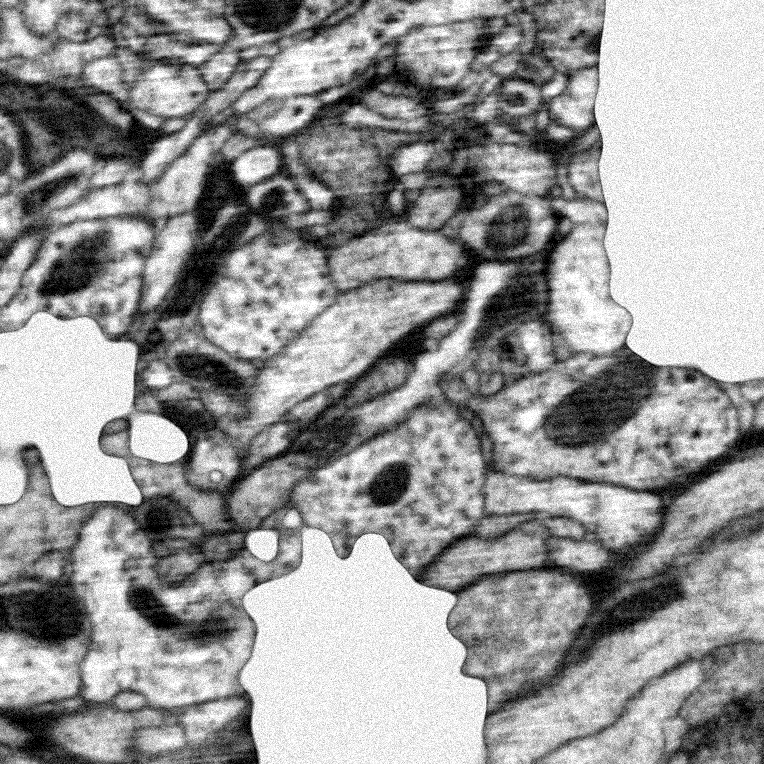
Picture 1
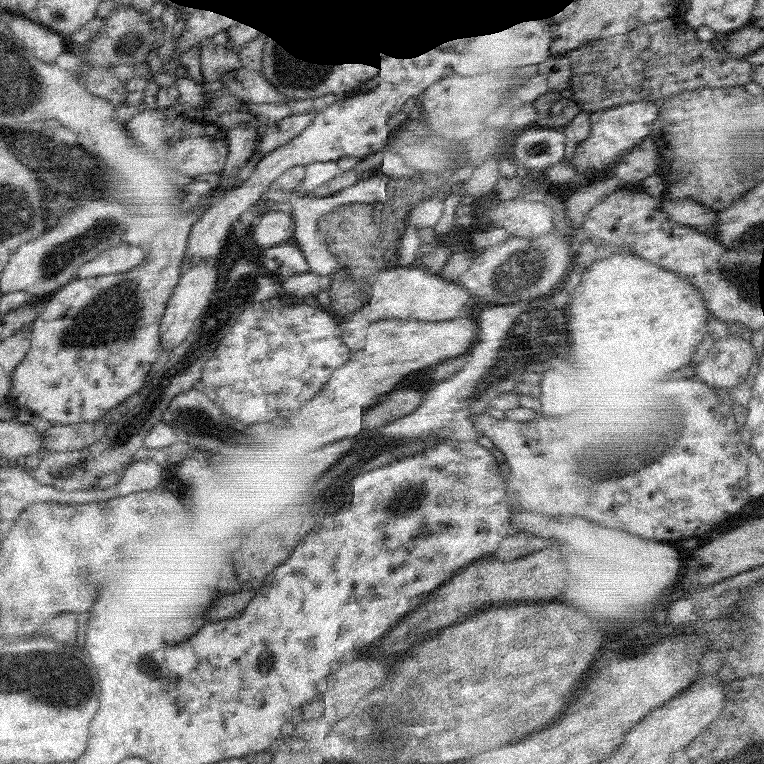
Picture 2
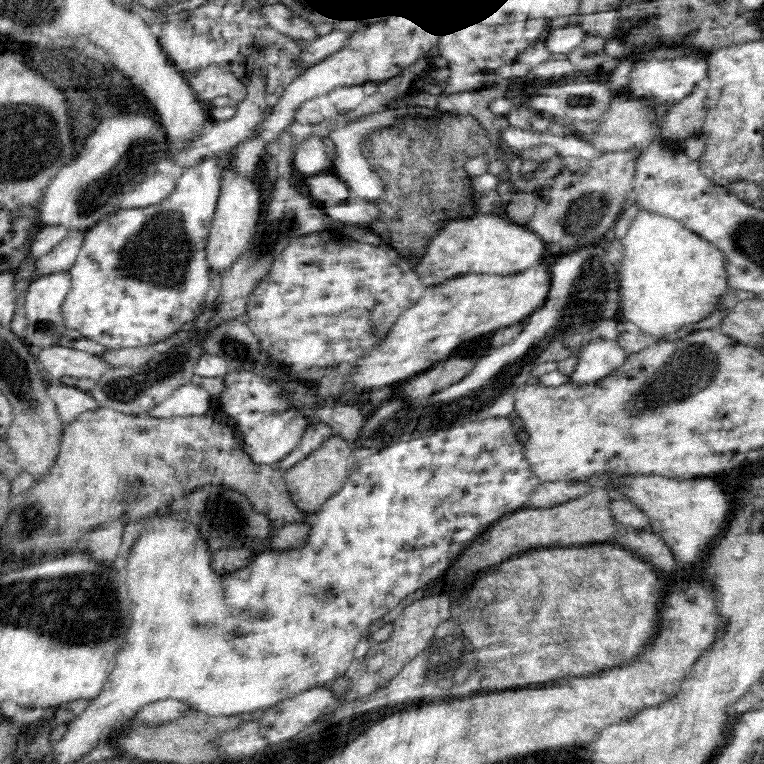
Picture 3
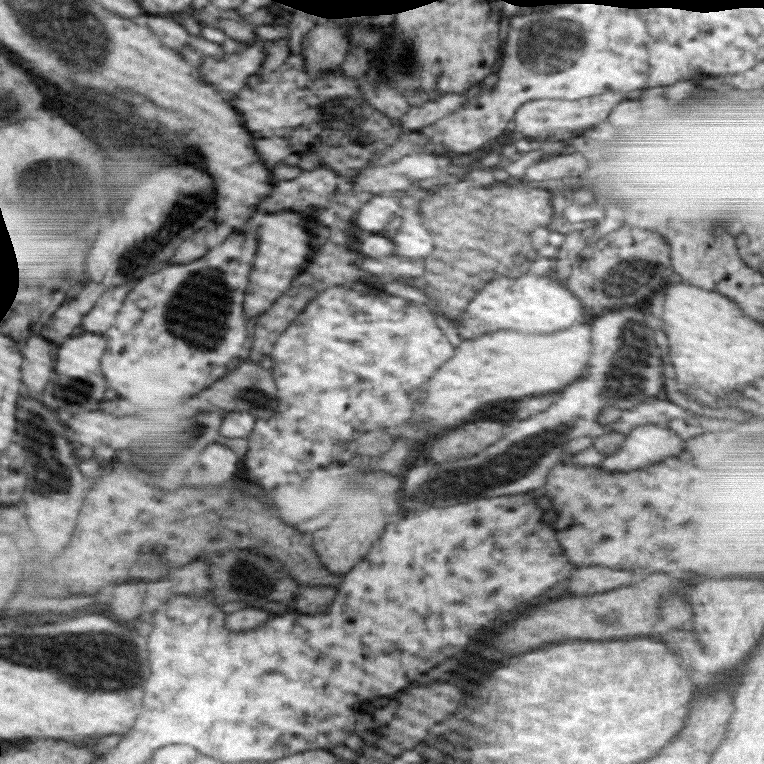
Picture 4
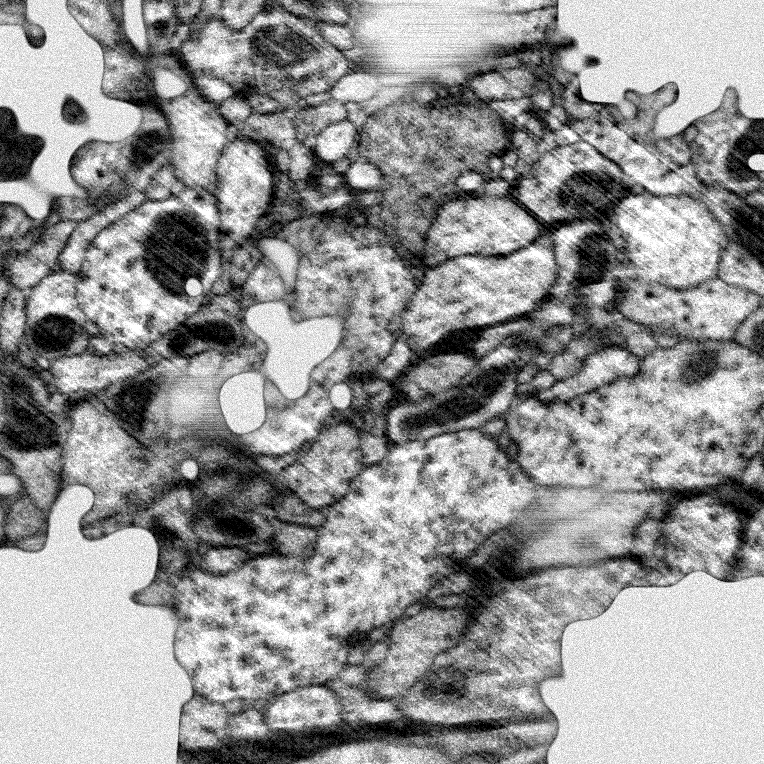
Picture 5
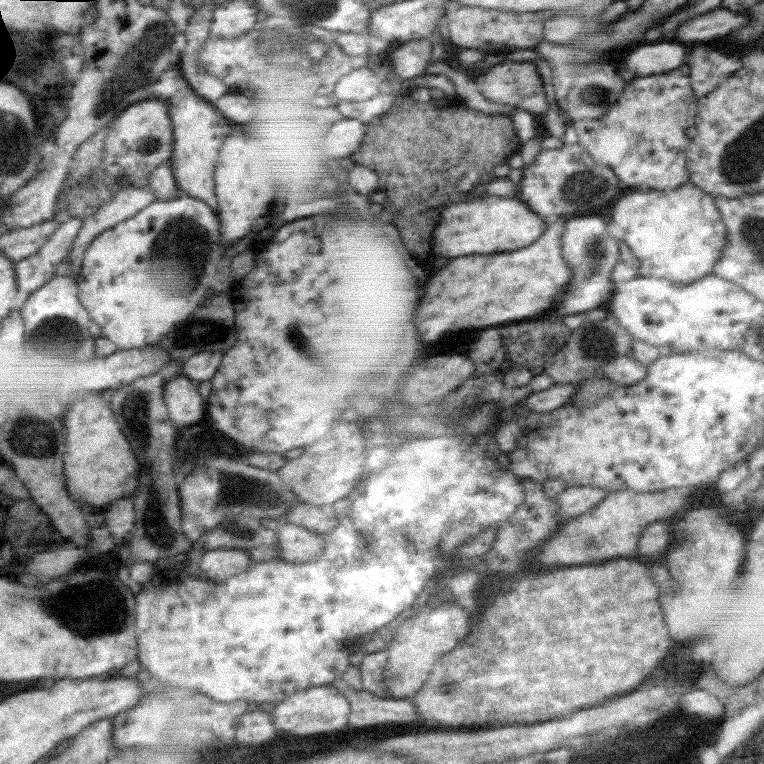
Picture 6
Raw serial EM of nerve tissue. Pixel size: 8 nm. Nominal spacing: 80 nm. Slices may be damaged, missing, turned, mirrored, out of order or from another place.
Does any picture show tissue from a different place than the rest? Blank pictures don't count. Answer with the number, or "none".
none

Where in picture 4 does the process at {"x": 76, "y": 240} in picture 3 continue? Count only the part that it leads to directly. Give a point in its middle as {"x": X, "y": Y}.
{"x": 104, "y": 316}

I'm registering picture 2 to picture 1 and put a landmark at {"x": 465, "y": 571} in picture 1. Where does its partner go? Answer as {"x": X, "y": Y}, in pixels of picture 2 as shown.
{"x": 467, "y": 599}

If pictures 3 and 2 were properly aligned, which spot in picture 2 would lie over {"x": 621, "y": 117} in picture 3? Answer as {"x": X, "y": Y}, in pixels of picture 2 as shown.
{"x": 577, "y": 163}

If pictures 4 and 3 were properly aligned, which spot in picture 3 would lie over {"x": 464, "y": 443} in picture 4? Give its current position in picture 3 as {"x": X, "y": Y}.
{"x": 437, "y": 381}

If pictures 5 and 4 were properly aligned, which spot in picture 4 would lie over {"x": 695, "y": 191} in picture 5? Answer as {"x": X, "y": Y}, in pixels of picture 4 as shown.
{"x": 737, "y": 283}

